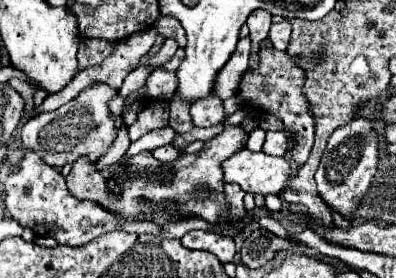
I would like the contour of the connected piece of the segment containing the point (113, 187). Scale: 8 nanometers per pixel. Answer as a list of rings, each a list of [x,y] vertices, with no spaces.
[[[225,126],[221,134],[205,142],[205,148],[197,154],[183,154],[177,160],[163,164],[153,158],[151,152],[141,152],[133,156],[127,162],[117,162],[111,168],[99,172],[95,170],[95,162],[87,162],[87,158],[81,158],[81,162],[73,164],[71,174],[67,176],[67,188],[71,190],[71,196],[77,200],[91,200],[111,214],[119,214],[123,218],[139,218],[139,200],[153,202],[153,208],[149,210],[151,222],[157,226],[163,226],[173,216],[179,218],[201,218],[209,224],[233,224],[239,220],[247,220],[247,214],[241,218],[229,216],[229,202],[223,194],[223,170],[221,162],[245,148],[249,134],[241,126]]]

